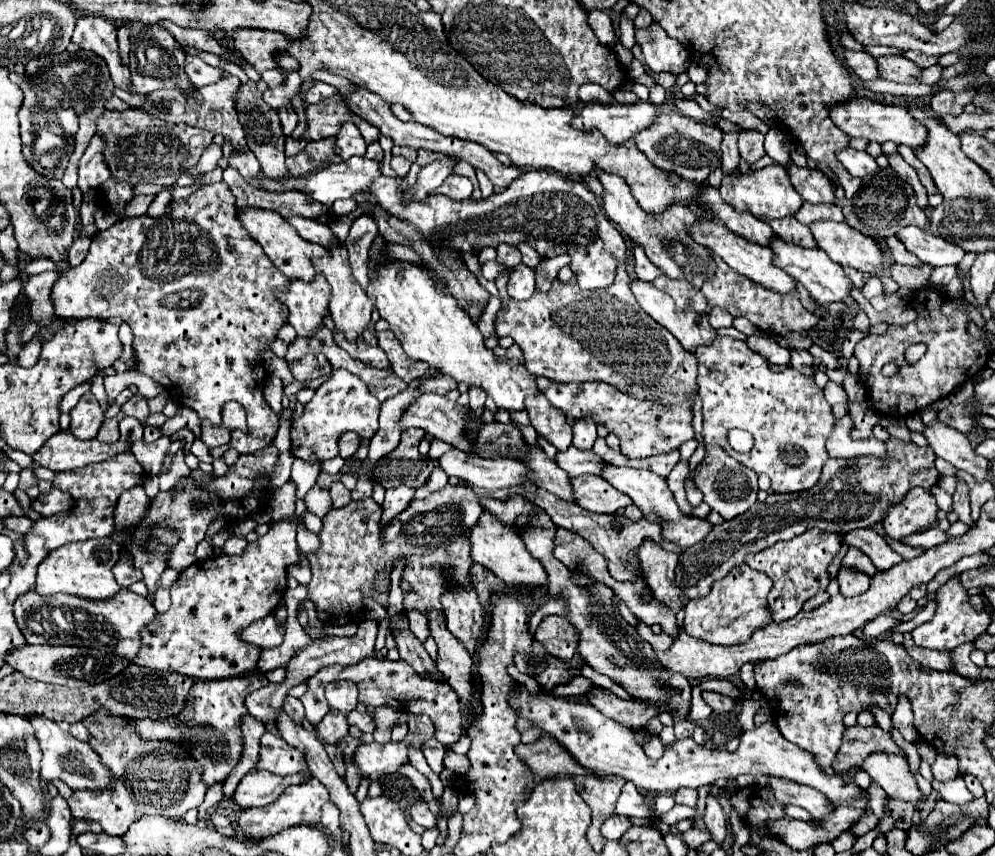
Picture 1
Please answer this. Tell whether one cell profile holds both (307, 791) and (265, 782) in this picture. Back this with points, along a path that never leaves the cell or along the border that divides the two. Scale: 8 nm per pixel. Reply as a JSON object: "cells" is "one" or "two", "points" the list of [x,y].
{"cells":"two","points":[[254,808],[273,804],[283,795],[286,788],[291,787],[291,785],[307,782],[313,777]]}

